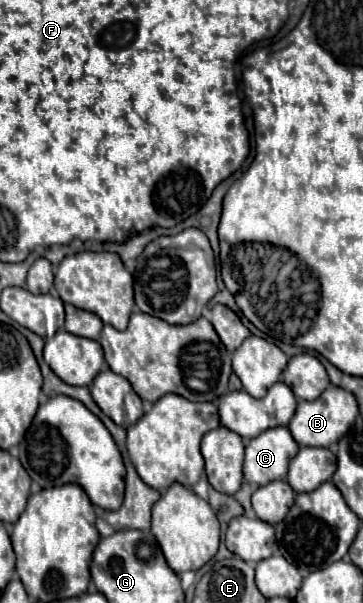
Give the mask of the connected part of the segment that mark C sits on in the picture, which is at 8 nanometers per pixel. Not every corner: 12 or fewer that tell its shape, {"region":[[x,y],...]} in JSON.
{"region":[[287,427],[245,445],[243,479],[263,487],[285,479],[299,445]]}

